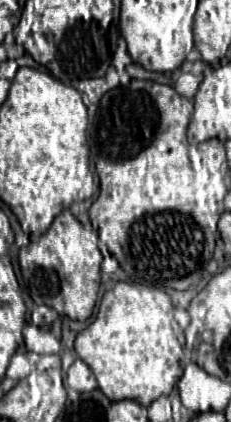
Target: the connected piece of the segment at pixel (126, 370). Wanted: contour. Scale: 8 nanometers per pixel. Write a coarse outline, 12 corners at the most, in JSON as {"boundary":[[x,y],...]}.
{"boundary":[[115,283],[75,351],[111,401],[149,405],[185,365],[188,308]]}

